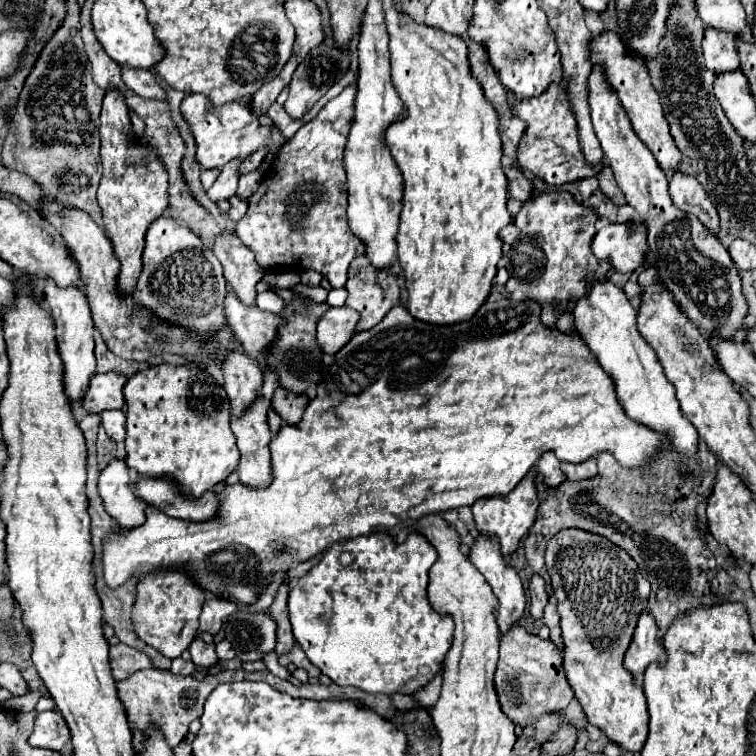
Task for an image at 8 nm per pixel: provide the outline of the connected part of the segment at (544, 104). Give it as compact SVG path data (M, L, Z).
M567 79L559 83L551 83L549 89L539 97L523 99L513 109L513 113L519 119L529 123L525 131L525 139L521 139L521 147L517 149L517 159L523 171L529 171L531 175L541 177L549 185L565 185L585 177L593 177L605 167L605 163L603 165L587 163L579 149L577 121L575 121L575 113L567 95Z

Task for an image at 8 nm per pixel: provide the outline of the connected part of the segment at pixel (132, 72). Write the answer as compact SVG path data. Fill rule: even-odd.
M123 65L123 81L125 85L135 91L141 97L147 99L167 99L165 91L161 89L161 85L157 83L155 75L151 71L143 71L143 69L131 69Z

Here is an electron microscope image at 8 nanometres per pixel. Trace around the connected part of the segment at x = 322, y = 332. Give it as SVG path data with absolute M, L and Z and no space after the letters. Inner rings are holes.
M331 307L317 325L317 341L327 355L335 355L355 335L359 313L349 307Z

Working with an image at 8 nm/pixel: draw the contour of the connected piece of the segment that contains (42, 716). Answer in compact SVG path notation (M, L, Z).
M43 711L35 717L35 727L27 743L31 747L61 751L69 743L69 739L71 733L67 723L63 721L63 715L57 711Z

